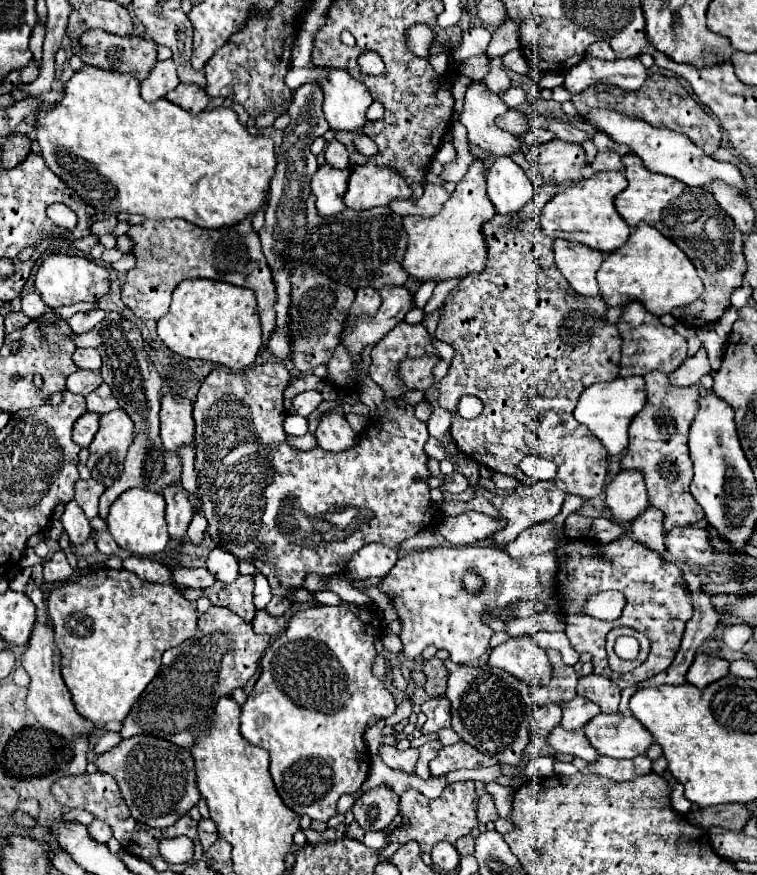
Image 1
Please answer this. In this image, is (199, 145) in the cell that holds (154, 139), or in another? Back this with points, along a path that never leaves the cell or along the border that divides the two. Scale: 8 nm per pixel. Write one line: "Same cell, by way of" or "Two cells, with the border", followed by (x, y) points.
Same cell, by way of (176, 139)

